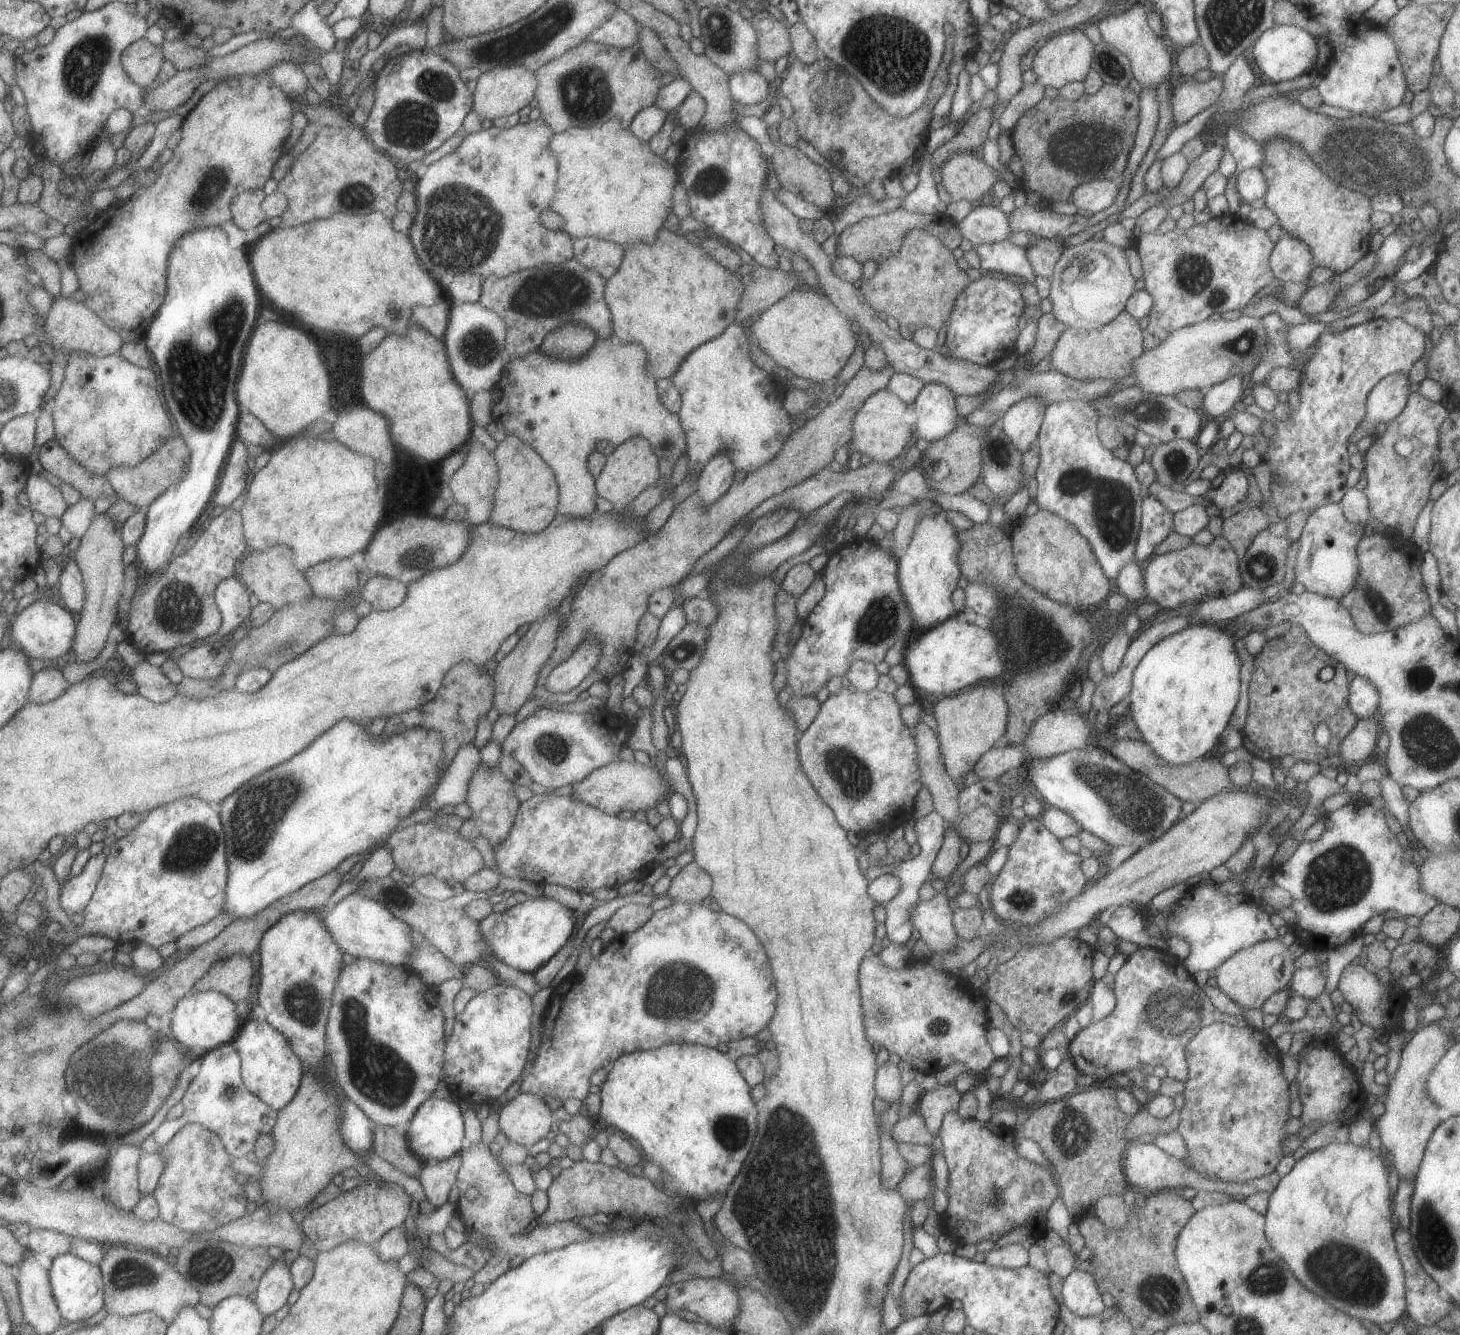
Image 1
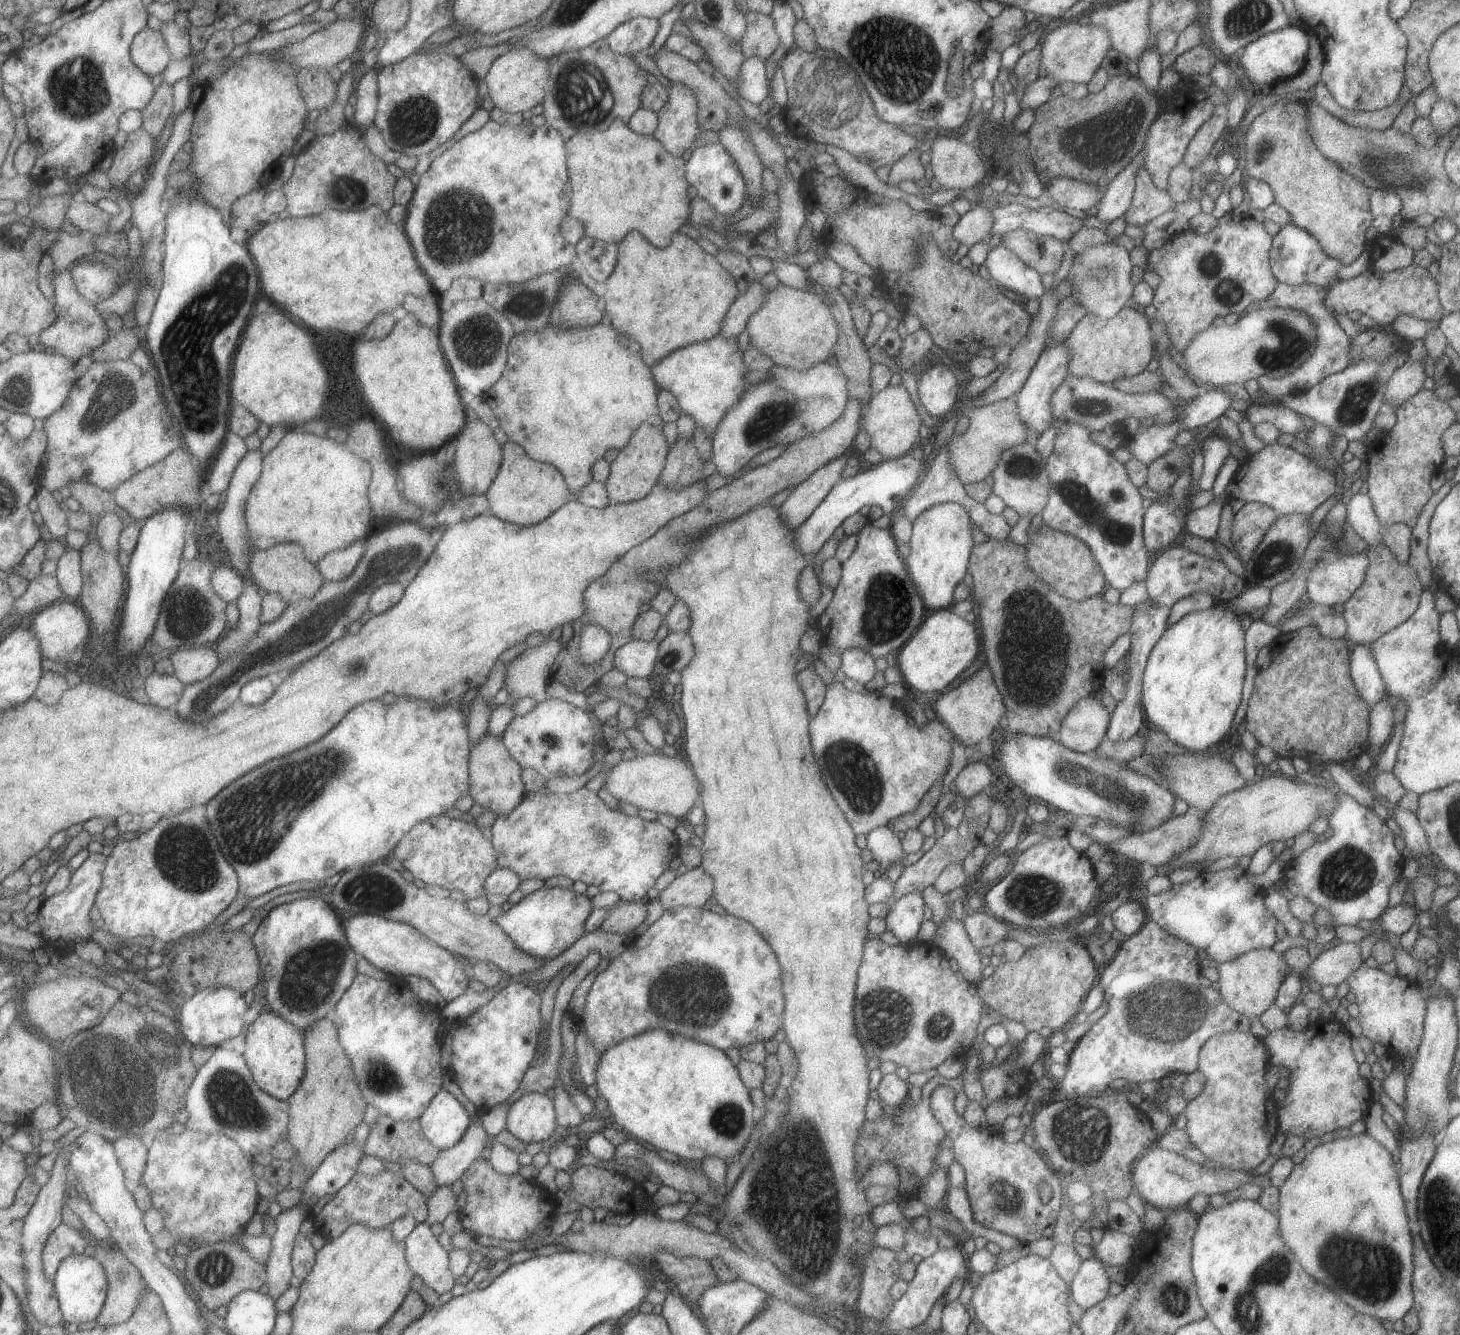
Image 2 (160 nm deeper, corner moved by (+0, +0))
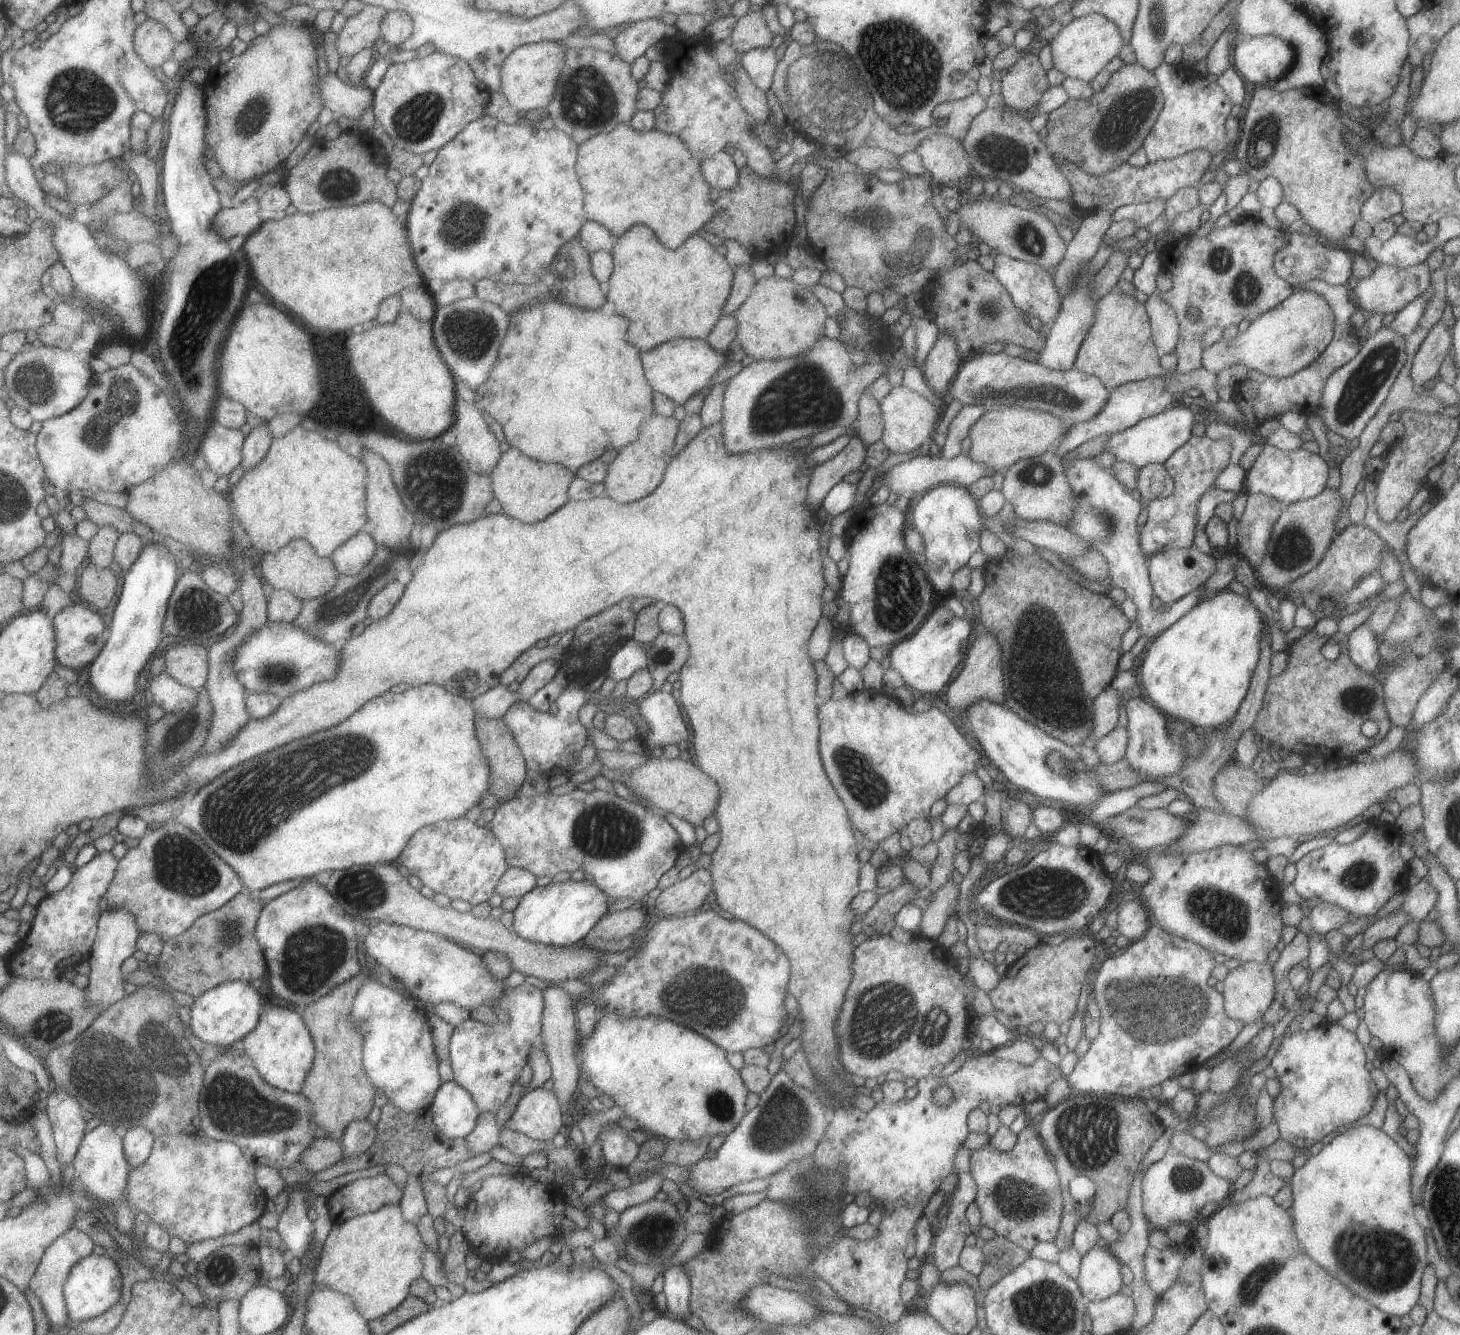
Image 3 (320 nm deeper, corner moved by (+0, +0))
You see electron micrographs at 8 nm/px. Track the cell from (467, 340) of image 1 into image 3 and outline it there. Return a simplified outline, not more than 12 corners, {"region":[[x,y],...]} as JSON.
{"region":[[479,298],[436,307],[431,328],[456,381],[481,384],[507,330]]}

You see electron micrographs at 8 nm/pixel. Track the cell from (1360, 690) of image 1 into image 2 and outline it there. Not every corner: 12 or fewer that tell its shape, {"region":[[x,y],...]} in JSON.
{"region":[[1368,643],[1350,645],[1350,675],[1373,706],[1387,692]]}

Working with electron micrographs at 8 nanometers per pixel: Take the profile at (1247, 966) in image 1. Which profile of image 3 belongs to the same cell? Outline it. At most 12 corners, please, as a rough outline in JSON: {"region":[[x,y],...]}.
{"region":[[1246,962],[1222,980],[1225,1014],[1249,1024],[1273,1000],[1272,966]]}

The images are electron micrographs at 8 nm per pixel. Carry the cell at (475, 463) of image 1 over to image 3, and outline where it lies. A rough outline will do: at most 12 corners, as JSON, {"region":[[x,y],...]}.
{"region":[[454,398],[457,450],[473,472],[501,454],[480,409]]}

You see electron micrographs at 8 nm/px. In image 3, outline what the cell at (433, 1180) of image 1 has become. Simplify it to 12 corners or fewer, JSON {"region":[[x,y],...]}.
{"region":[[481,1111],[464,1137],[470,1158],[498,1144],[496,1114]]}

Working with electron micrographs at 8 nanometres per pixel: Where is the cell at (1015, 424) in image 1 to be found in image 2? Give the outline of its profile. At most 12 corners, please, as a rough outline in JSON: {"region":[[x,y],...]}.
{"region":[[1051,342],[1015,396],[1034,434],[1053,422],[1049,397],[1068,373],[1070,350]]}

